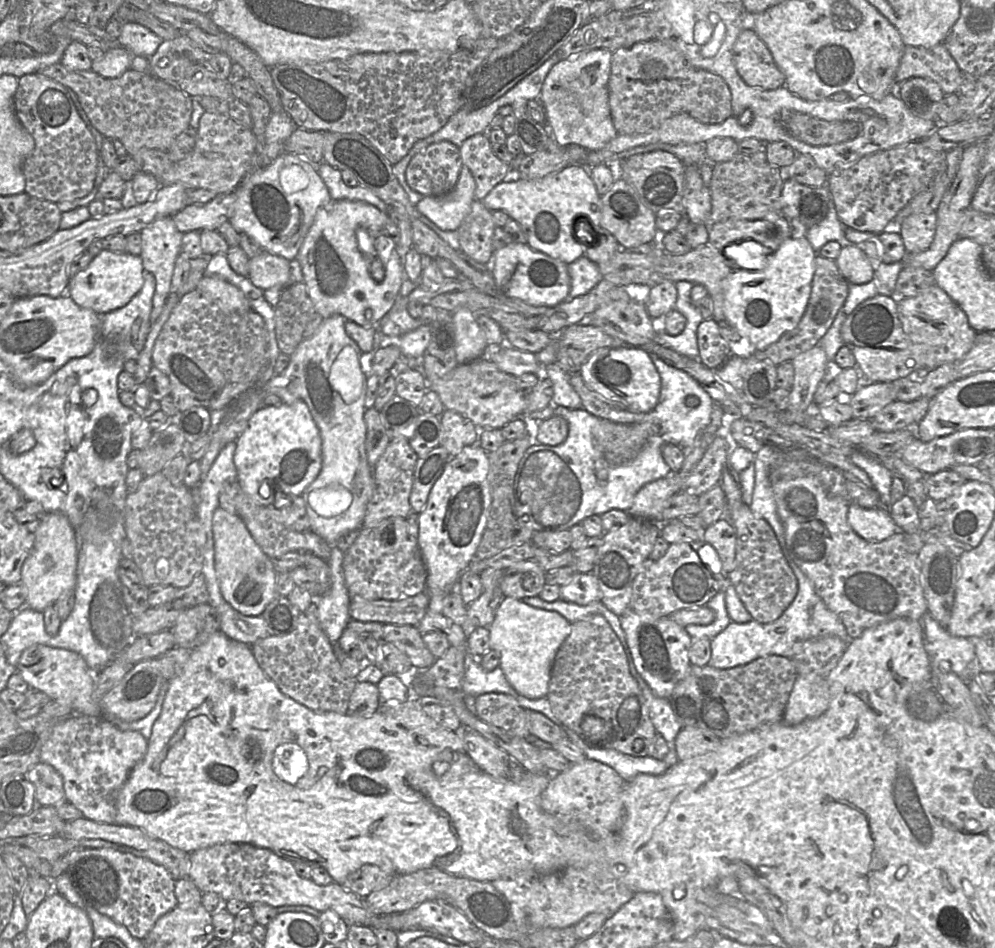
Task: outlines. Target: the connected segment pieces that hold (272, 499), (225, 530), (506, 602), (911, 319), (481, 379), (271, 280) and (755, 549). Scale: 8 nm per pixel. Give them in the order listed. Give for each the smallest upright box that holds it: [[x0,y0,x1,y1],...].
[[233,400,322,506],[212,507,278,615],[488,597,571,698],[897,284,977,370],[428,359,527,430],[248,250,290,290],[725,503,798,624]]

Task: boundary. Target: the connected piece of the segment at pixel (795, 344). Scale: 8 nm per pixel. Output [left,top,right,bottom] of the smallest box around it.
[752,254,849,365]

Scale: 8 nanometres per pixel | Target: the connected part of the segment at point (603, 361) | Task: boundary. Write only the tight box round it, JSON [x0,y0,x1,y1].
[579,345,660,413]

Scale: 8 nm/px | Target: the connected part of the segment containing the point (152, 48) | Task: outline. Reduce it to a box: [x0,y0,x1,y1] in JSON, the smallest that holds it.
[118,22,164,59]

